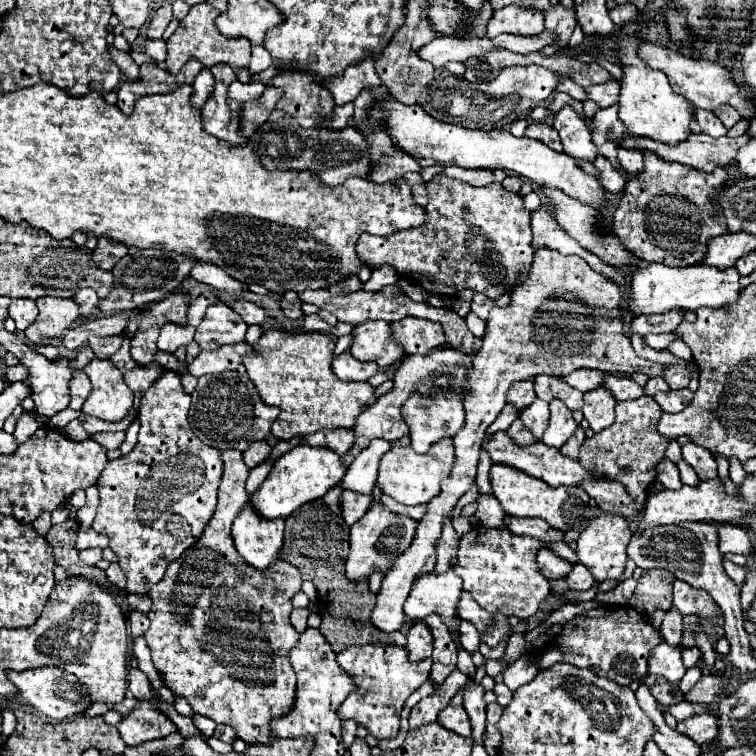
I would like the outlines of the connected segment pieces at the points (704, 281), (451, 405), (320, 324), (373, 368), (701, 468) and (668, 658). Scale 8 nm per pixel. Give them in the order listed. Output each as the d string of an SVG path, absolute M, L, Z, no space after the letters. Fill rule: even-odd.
M646 264L644 268L634 272L634 282L624 312L630 316L640 316L640 314L662 314L674 308L682 310L698 310L704 306L720 308L738 298L740 294L738 280L740 274L736 268L718 270L702 264L686 268L670 268L664 264Z
M412 396L406 400L402 406L402 416L410 426L410 438L412 438L412 448L418 454L426 454L426 450L442 440L442 438L454 438L454 434L462 428L462 422L466 422L466 412L462 408L462 400L458 396Z
M310 314L310 316L306 316L306 320L304 320L302 332L312 332L312 330L316 330L316 332L322 332L322 334L330 334L332 326L330 326L330 324L326 324L326 322L324 322L320 316L316 316L316 314Z
M346 350L334 358L332 370L340 380L360 382L360 380L372 378L378 372L378 364L376 362L360 362Z
M686 444L682 446L682 456L686 458L686 462L698 472L700 480L706 480L706 478L716 478L718 476L718 470L716 470L716 458L712 456L710 450L702 448L702 446L696 446L696 444Z
M660 642L652 650L650 660L648 660L648 666L650 666L650 674L662 676L662 678L666 678L672 684L678 684L682 680L682 676L686 674L686 668L682 664L680 650L668 646L666 642Z

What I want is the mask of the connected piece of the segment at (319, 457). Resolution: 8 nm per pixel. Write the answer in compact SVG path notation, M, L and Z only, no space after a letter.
M296 446L294 450L280 456L268 478L262 482L262 486L252 494L250 504L256 510L258 516L266 520L276 518L288 518L296 508L300 508L306 502L312 502L316 498L322 498L332 486L336 486L346 474L346 468L340 462L340 456L328 448L310 448L310 446Z

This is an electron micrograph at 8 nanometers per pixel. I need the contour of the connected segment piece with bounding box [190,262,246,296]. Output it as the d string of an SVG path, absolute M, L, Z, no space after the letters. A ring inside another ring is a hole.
M196 262L190 276L198 282L204 282L216 290L224 290L232 296L240 296L246 286L240 284L240 282L234 282L234 278L230 278L224 270L220 270L218 266L210 266L210 264L204 264L204 262Z

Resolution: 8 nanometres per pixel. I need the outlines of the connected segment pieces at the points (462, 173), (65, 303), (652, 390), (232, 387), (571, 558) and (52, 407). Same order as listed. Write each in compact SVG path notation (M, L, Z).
M456 165L444 168L444 173L450 178L472 184L472 186L488 186L504 178L502 170L465 169Z
M44 296L44 298L38 298L36 304L38 304L40 314L38 314L36 322L32 322L24 332L26 338L30 342L34 342L34 344L54 344L54 338L58 338L66 328L70 328L80 318L78 304L72 298L50 298L50 296Z
M660 376L650 378L650 380L646 382L646 386L644 386L644 394L648 394L648 396L654 396L656 392L666 392L666 390L670 390L670 388L668 388L668 384L664 382L664 378L660 378Z
M234 370L234 372L206 374L198 378L198 386L192 392L190 426L194 434L198 434L198 438L208 446L214 446L218 450L226 448L246 450L252 442L264 440L270 434L270 426L278 418L278 414L280 414L278 408L266 406L262 402L250 378Z
M550 542L550 544L546 544L544 548L548 548L548 550L552 550L554 554L558 554L558 556L562 556L562 558L566 558L568 562L578 562L578 558L576 558L576 552L572 552L572 548L568 546L568 544L564 544L564 542Z
M6 342L4 348L8 352L12 352L20 364L24 364L28 368L28 382L30 382L30 388L32 388L32 394L30 398L34 400L36 404L36 414L40 416L54 416L56 412L68 408L68 402L70 402L70 390L68 390L68 384L70 384L70 378L74 376L74 368L70 366L70 358L56 358L56 360L48 360L46 356L38 354L32 346L28 344L22 344L22 342Z

